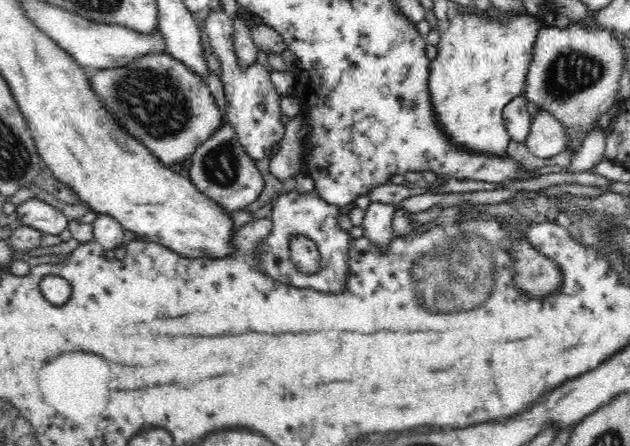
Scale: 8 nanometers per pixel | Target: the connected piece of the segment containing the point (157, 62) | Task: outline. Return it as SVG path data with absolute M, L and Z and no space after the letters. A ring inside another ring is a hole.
M145 53L123 67L86 70L91 90L119 127L169 167L189 159L221 123L209 86L167 53Z

